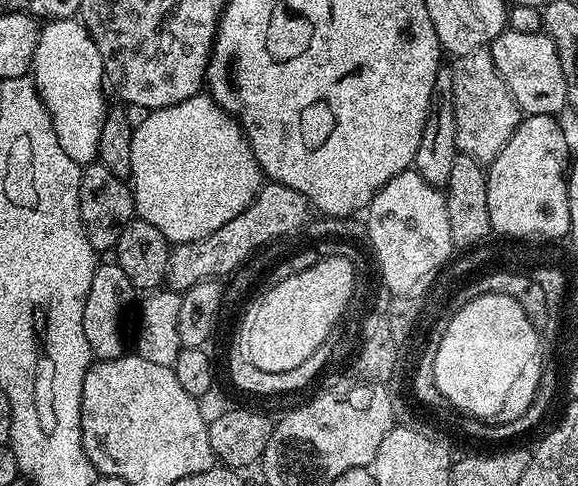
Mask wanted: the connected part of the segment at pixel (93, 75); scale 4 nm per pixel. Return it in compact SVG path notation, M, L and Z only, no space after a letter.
M56 17L46 23L40 28L31 64L33 80L53 119L53 131L57 131L57 143L61 143L65 155L81 167L90 165L99 156L101 127L109 108L109 102L103 98L101 51L97 51L97 43L75 17Z

